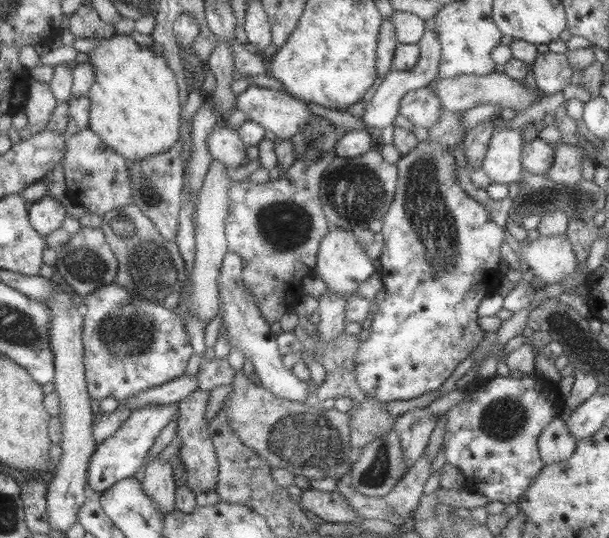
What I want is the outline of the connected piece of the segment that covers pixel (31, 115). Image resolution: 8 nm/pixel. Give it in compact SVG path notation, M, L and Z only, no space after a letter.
M32 81L32 88L28 91L25 104L30 129L34 133L44 132L58 105L50 83Z

